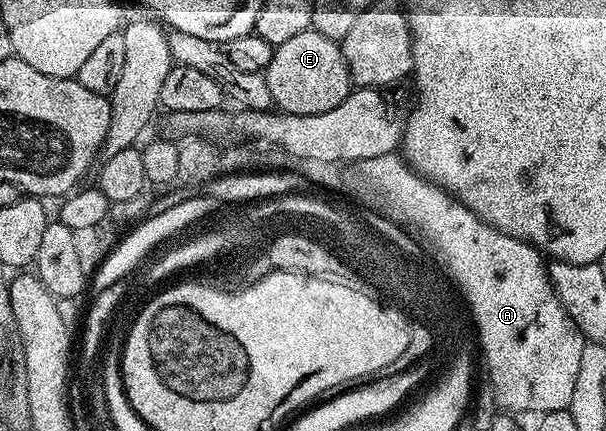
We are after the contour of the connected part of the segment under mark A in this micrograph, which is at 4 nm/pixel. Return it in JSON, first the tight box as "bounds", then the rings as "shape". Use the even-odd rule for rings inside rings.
{"bounds":[358,152,586,415],"shape":[[[399,152],[361,161],[358,169],[364,176],[365,183],[373,185],[377,195],[388,200],[390,208],[397,209],[406,220],[412,221],[432,235],[444,257],[450,255],[455,258],[452,265],[456,267],[458,273],[461,273],[460,279],[469,289],[468,297],[475,302],[476,317],[479,320],[474,324],[474,331],[480,336],[494,393],[500,405],[498,407],[511,413],[522,411],[536,413],[535,415],[568,409],[586,341],[579,327],[568,317],[564,305],[556,294],[549,277],[545,254],[536,246],[506,235],[492,225],[488,226],[488,237],[480,237],[480,229],[484,229],[487,223],[479,217],[476,225],[472,225],[468,217],[472,217],[474,211],[465,209],[457,197],[438,187],[433,181],[427,181],[425,177],[420,176]],[[447,213],[457,213],[458,216],[448,219]]]}

